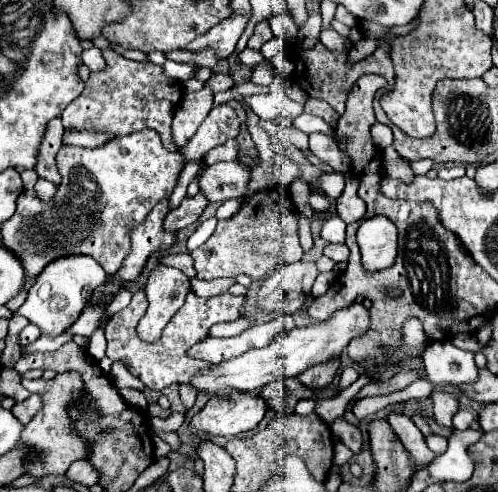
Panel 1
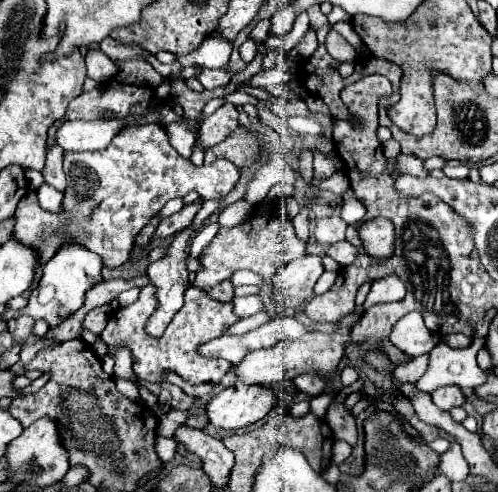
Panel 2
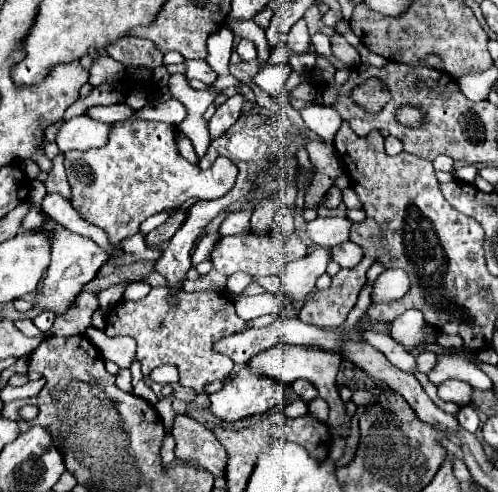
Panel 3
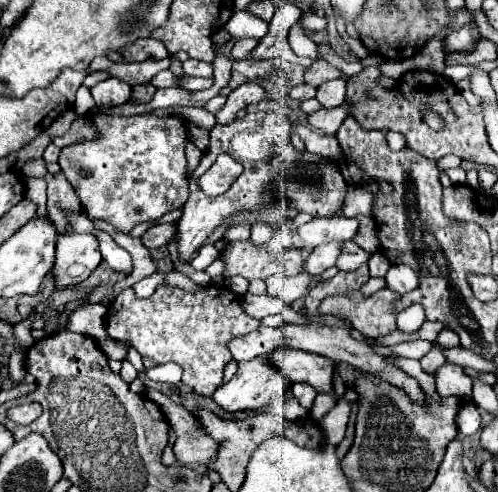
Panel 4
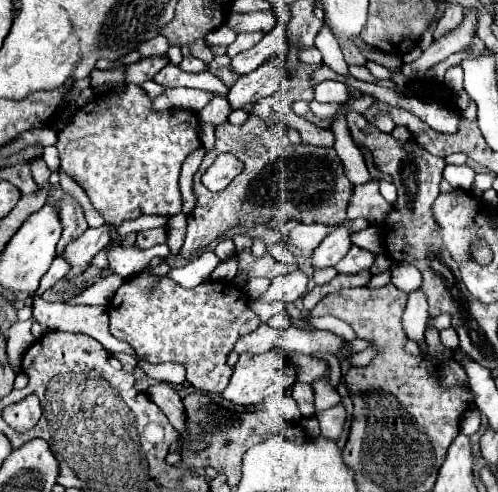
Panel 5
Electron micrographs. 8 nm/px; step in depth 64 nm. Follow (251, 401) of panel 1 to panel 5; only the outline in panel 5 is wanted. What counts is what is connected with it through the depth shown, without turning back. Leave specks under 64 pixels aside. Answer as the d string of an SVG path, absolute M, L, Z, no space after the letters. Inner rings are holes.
M276 348L276 352L266 352L266 354L260 354L260 356L240 356L240 360L238 360L238 364L234 368L232 378L230 378L228 386L224 388L224 392L220 392L220 396L224 400L228 400L230 404L256 406L256 404L260 404L268 396L282 394L296 380L292 376L292 368L284 366L282 354L284 354L284 350Z

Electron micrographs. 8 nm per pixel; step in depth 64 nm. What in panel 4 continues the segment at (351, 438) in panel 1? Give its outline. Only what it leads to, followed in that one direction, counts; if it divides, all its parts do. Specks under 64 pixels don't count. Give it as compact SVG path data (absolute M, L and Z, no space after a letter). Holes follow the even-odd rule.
M276 348L266 356L266 362L276 366L290 382L306 382L318 392L332 394L332 376L336 362L326 356L296 348Z

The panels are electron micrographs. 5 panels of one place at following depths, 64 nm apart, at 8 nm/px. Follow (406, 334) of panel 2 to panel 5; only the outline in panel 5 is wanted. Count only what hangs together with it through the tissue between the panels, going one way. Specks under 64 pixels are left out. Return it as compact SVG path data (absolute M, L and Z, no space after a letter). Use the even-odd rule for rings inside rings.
M420 290L412 292L402 314L402 326L408 332L410 340L424 340L424 330L428 322L428 304Z

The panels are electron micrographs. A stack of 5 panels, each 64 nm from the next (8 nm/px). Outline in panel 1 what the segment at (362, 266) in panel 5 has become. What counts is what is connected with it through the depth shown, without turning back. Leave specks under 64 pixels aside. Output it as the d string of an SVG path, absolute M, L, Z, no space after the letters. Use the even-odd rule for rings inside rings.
M326 244L324 256L330 258L330 260L334 260L334 262L344 262L344 260L348 260L350 250L348 250L346 244Z

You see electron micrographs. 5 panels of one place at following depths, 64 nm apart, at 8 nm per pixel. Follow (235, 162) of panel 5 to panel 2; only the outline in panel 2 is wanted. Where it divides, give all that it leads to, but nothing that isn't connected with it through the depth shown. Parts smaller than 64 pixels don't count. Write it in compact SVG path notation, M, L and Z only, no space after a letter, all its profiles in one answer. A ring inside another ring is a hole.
M146 124L146 126L126 126L122 128L114 140L110 142L108 148L98 150L98 152L64 152L64 174L66 174L66 190L62 198L62 214L52 216L52 212L46 212L38 206L36 194L26 194L16 208L16 224L12 230L12 238L18 240L20 244L26 244L30 248L36 248L38 254L38 264L48 262L60 248L68 244L80 244L92 252L96 252L102 260L104 266L108 268L118 268L122 266L132 250L134 236L148 224L148 220L164 208L164 204L176 196L186 196L190 190L196 190L202 200L218 200L230 194L238 180L240 180L240 170L228 162L228 160L216 160L210 166L194 168L190 160L182 158L168 142L168 134L162 126L158 124Z

